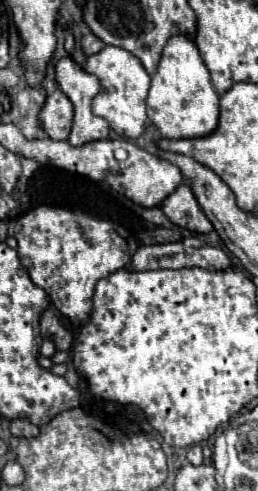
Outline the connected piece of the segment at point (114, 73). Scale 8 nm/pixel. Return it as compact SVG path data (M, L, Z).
M104 46L102 52L88 56L84 68L86 68L86 72L96 74L102 88L104 88L104 94L98 94L94 98L92 112L96 116L106 118L110 128L118 136L136 140L144 132L146 120L148 120L148 116L146 116L146 94L148 94L148 88L150 88L150 76L142 68L142 62L134 54L126 52L124 48Z

